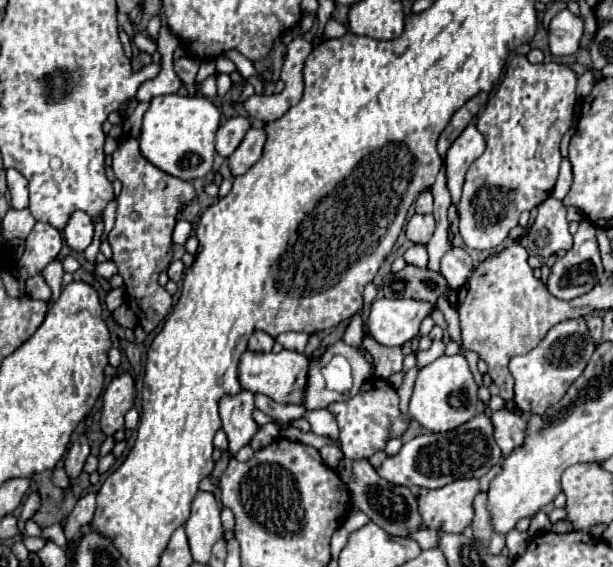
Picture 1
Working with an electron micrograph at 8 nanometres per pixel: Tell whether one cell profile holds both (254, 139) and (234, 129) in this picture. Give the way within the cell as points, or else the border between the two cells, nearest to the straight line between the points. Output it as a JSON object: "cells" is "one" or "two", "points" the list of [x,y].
{"cells":"two","points":[[227,159],[239,147],[239,144],[241,144],[241,140],[243,140],[245,134],[247,133],[247,130],[249,130],[249,128],[252,127]]}

